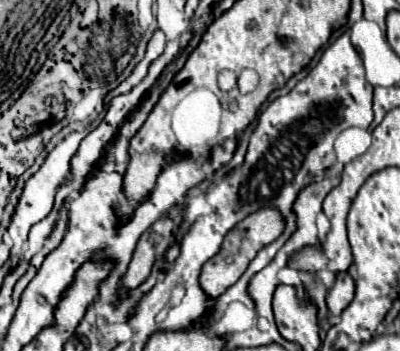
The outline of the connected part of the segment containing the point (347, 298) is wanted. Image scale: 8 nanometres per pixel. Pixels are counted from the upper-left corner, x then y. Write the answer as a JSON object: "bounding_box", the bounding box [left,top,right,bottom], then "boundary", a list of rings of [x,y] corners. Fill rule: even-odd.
{"bounding_box":[326,272,354,316],"boundary":[[[342,272],[336,276],[334,288],[326,296],[326,304],[332,316],[340,316],[348,304],[354,300],[354,280],[348,272]]]}

